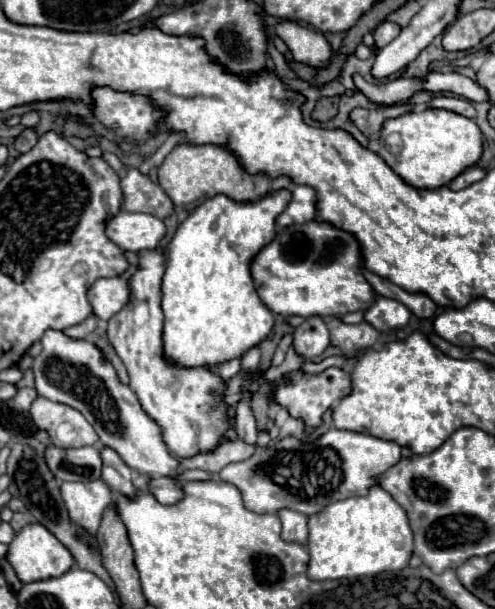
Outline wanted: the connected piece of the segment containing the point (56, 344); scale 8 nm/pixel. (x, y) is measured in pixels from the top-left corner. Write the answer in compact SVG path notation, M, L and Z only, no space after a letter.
M49 328L41 338L41 352L33 360L33 374L39 396L77 408L87 422L91 422L101 444L113 448L127 466L151 476L151 494L161 504L175 504L175 500L183 496L183 492L179 492L183 482L171 478L171 474L179 470L179 462L167 452L159 426L143 412L135 392L127 384L121 384L113 364L97 344L73 340L65 332Z

